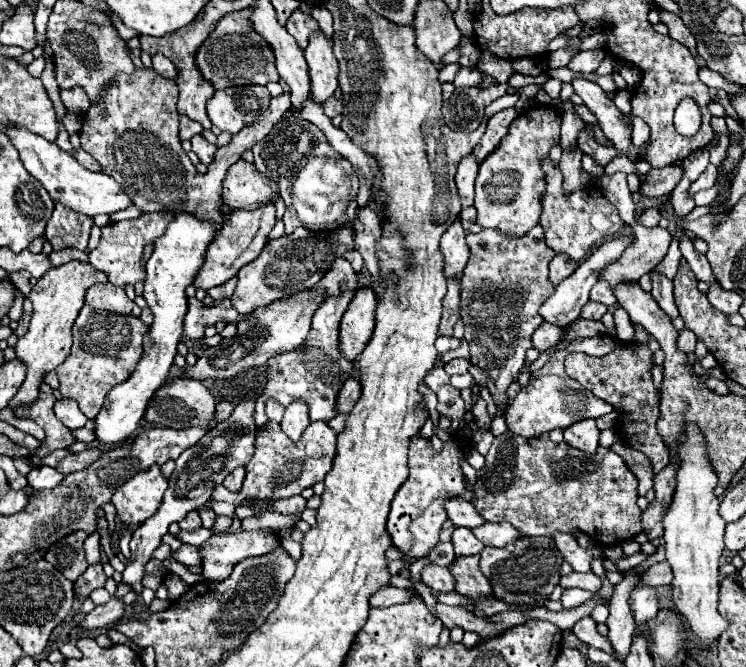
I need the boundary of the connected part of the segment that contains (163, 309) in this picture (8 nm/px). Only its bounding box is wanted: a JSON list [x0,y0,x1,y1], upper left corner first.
[94,213,218,445]

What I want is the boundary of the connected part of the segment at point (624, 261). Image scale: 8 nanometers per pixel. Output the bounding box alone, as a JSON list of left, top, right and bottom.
[600,223,672,287]

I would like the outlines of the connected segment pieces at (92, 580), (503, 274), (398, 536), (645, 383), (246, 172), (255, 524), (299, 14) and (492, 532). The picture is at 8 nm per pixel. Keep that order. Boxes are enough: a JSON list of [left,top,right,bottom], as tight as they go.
[[74,563,106,599],[460,225,556,395],[386,433,468,559],[566,343,670,473],[222,161,278,209],[240,511,300,531],[286,9,318,49],[474,523,524,547]]

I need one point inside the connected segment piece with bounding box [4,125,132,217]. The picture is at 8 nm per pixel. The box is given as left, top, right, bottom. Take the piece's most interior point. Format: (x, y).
(66, 180)

